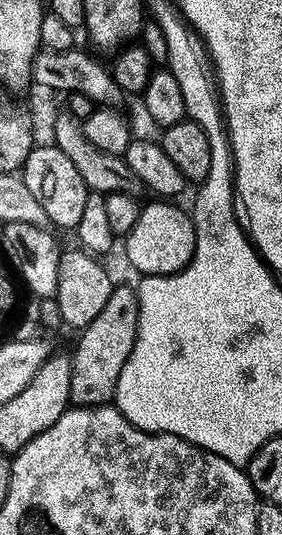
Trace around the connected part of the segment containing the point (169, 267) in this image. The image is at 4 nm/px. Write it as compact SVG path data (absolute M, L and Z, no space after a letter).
M152 199L149 205L145 204L138 215L138 223L130 227L130 231L123 234L124 253L128 256L128 261L137 269L137 274L153 277L154 275L170 275L177 273L191 265L192 256L196 250L196 228L192 222L192 214L187 208L179 209L176 203L168 199Z

